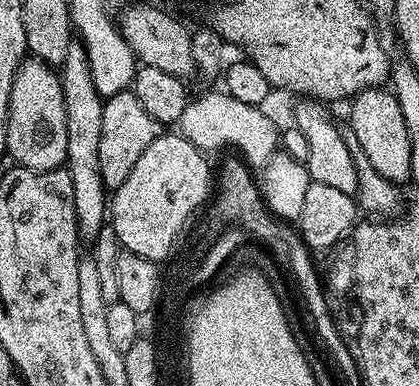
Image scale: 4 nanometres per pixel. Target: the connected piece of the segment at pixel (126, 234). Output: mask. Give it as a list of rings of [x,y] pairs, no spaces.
[[[163,133],[158,136],[144,153],[140,153],[140,161],[128,173],[128,181],[120,185],[112,192],[112,198],[108,203],[108,215],[112,220],[112,226],[119,244],[125,250],[136,253],[145,259],[162,261],[162,258],[170,251],[174,238],[182,231],[182,226],[190,219],[190,214],[201,208],[212,195],[212,169],[206,164],[207,156],[199,151],[194,144],[177,133]]]

